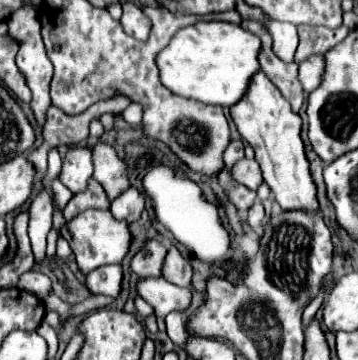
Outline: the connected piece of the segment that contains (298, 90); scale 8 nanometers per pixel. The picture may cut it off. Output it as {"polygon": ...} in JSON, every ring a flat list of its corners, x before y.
{"polygon":[[242,22,242,26,248,26,244,30,256,34,258,38,262,38,262,48,260,48,260,66,264,70,264,74,272,80,272,84,282,92,282,96,290,102,292,110,298,112,302,106,302,86,296,78,296,64,286,64,282,62,274,52,272,52,272,40,270,34,266,32,266,28,260,22]]}

